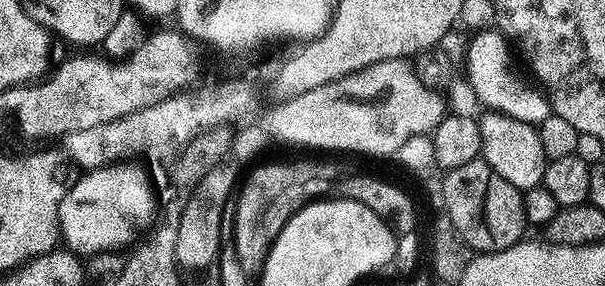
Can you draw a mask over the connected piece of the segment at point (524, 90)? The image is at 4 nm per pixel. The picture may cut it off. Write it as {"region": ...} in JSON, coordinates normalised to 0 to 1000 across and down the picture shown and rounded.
{"region":[[[783,112],[774,133],[774,171],[765,231],[769,248],[775,248],[774,301],[783,311],[793,364],[803,385],[836,395],[886,444],[898,416],[907,409],[911,392],[907,343],[893,308],[883,304],[873,280],[868,287],[851,245],[841,241],[841,185],[845,189],[845,161],[826,112]]]}

